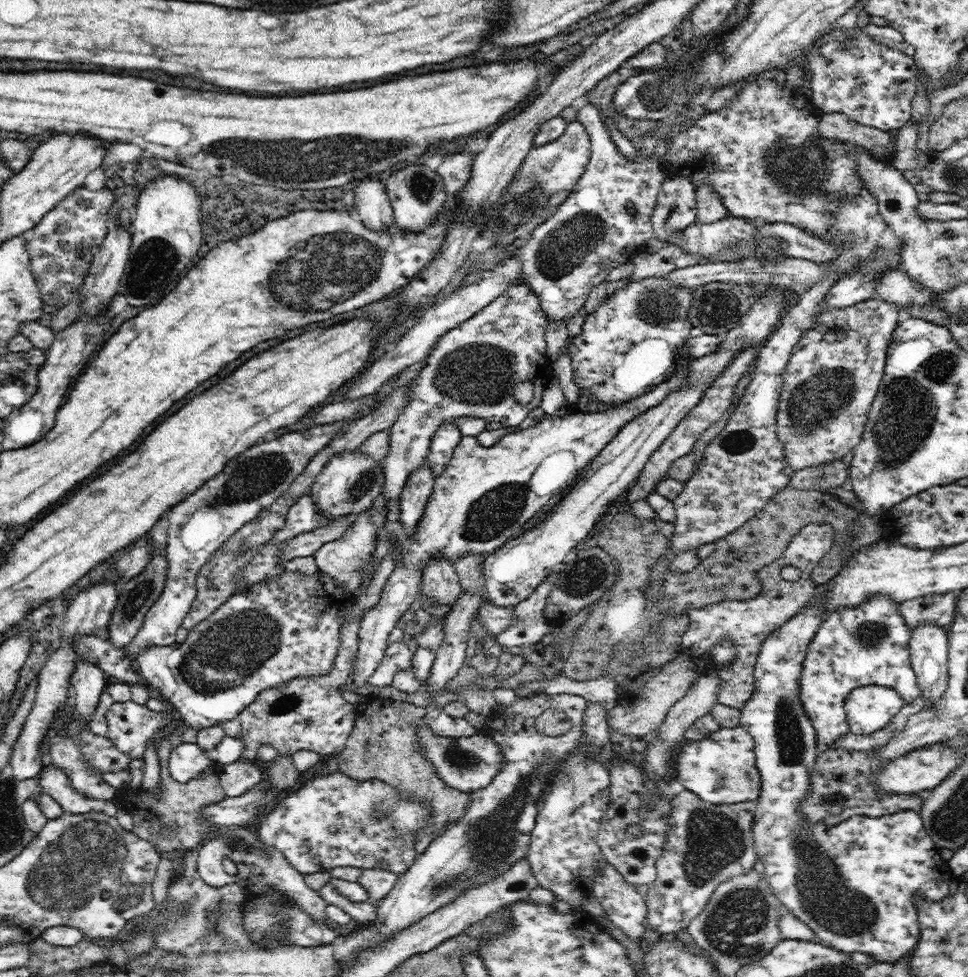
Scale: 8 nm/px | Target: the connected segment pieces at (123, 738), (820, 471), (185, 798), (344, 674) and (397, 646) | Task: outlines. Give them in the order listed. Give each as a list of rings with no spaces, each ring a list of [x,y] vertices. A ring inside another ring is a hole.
[[[114,702],[106,712],[108,739],[120,752],[128,755],[132,761],[140,760],[146,752],[146,745],[160,726],[164,727],[168,719],[160,710],[150,710],[146,705],[128,702]]]
[[[832,460],[818,466],[796,470],[789,478],[789,486],[798,490],[818,490],[842,486],[849,478],[849,468],[841,460]]]
[[[167,738],[162,739],[158,748],[159,763],[161,764],[160,786],[156,792],[148,793],[142,786],[134,791],[130,787],[118,788],[116,799],[118,804],[126,802],[126,807],[133,819],[131,831],[140,838],[147,840],[156,847],[160,854],[172,852],[172,850],[198,849],[200,844],[216,834],[218,825],[205,820],[202,810],[208,806],[220,803],[226,798],[220,782],[220,769],[211,764],[196,779],[181,784],[172,778],[169,772],[169,757],[173,746]]]
[[[388,544],[387,551],[381,553],[381,561],[375,575],[371,578],[367,589],[363,595],[358,595],[355,598],[355,603],[351,607],[345,608],[343,612],[342,628],[340,629],[340,644],[337,648],[336,656],[333,660],[333,667],[323,675],[316,675],[315,677],[296,677],[290,679],[284,684],[279,684],[274,688],[267,688],[258,694],[244,710],[237,716],[241,724],[241,737],[244,742],[244,752],[239,760],[255,762],[257,759],[258,750],[260,746],[264,744],[270,744],[273,748],[279,751],[279,756],[284,754],[294,754],[298,750],[310,750],[318,752],[318,755],[323,758],[335,756],[345,750],[345,745],[354,728],[354,722],[356,720],[356,708],[355,705],[346,702],[343,697],[344,688],[350,683],[352,662],[354,662],[354,656],[358,652],[358,628],[360,628],[360,622],[362,622],[362,616],[366,610],[376,606],[380,602],[380,596],[382,596],[382,590],[386,584],[389,576],[394,572],[396,567],[396,561],[394,561],[394,555],[392,555],[391,544]]]
[[[394,641],[387,645],[378,668],[369,678],[369,683],[374,686],[390,686],[398,671],[411,669],[412,657],[413,653],[404,641]]]

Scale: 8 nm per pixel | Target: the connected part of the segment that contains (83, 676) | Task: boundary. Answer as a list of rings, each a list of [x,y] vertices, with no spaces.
[[[80,659],[70,677],[70,682],[73,689],[71,702],[74,710],[89,723],[98,706],[100,695],[106,689],[110,679],[96,663]]]

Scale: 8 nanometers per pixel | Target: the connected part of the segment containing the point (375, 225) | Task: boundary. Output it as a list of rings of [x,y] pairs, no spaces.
[[[365,179],[353,187],[356,212],[366,228],[380,232],[388,230],[395,222],[384,182]]]

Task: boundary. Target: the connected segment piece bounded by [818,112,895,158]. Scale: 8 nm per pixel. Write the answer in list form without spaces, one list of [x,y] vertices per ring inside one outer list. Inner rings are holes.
[[[841,112],[822,113],[818,130],[824,138],[867,148],[869,152],[877,152],[885,158],[895,156],[895,143],[890,141],[889,131],[858,124]]]

